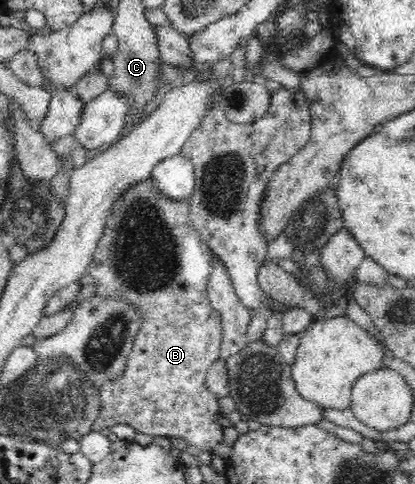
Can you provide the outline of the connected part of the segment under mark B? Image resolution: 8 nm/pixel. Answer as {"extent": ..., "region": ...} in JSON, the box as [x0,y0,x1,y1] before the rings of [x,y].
{"extent":[87,177,223,453],"region":[[[152,177],[143,181],[143,183],[135,183],[131,185],[113,205],[111,209],[111,217],[107,219],[107,227],[102,231],[99,245],[93,253],[93,259],[87,266],[87,273],[93,277],[95,283],[95,294],[103,299],[122,299],[128,301],[130,305],[134,305],[135,310],[139,312],[139,316],[143,318],[141,321],[141,329],[137,332],[134,339],[134,345],[125,365],[125,371],[108,383],[102,385],[100,389],[100,412],[98,418],[93,424],[92,430],[99,432],[101,429],[113,427],[118,423],[126,423],[131,425],[135,431],[152,435],[153,437],[160,435],[168,438],[183,437],[187,445],[197,447],[199,451],[208,451],[211,453],[213,447],[218,443],[223,442],[223,426],[217,422],[217,417],[223,415],[220,413],[217,397],[209,391],[206,386],[206,377],[211,369],[211,365],[219,360],[221,335],[223,335],[223,325],[220,319],[220,314],[211,305],[211,300],[208,298],[208,279],[212,272],[214,254],[206,242],[203,242],[202,237],[195,227],[191,226],[191,207],[188,201],[176,201],[164,195],[156,187]]]}

